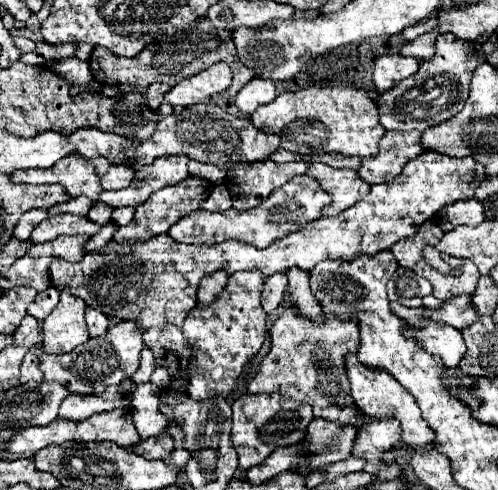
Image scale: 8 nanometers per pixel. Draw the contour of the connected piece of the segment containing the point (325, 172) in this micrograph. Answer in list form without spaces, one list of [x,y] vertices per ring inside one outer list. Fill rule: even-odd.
[[[310,162],[306,174],[318,180],[322,190],[330,196],[330,204],[322,208],[322,216],[340,214],[370,192],[370,184],[364,184],[360,176],[356,176],[356,170],[338,170],[328,164]]]

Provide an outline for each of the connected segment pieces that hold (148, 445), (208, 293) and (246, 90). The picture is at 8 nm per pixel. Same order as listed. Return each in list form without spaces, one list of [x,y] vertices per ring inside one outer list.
[[[160,434],[160,436],[152,436],[142,440],[138,446],[130,448],[132,452],[144,456],[146,460],[156,460],[156,458],[168,458],[174,450],[174,438],[168,434]]]
[[[218,270],[214,274],[208,274],[202,278],[200,286],[198,286],[198,304],[206,306],[210,304],[218,294],[220,294],[220,288],[224,288],[224,284],[228,282],[228,272],[226,270]]]
[[[252,78],[234,98],[236,106],[244,114],[252,114],[258,106],[264,106],[276,98],[276,88],[274,82],[270,80],[260,80]]]

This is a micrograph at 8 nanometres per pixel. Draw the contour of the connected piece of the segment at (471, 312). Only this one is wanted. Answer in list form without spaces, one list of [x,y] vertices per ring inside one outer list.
[[[466,294],[442,302],[442,308],[438,308],[438,310],[428,310],[428,316],[436,318],[444,324],[450,324],[458,330],[466,328],[468,324],[474,324],[480,318],[478,312],[470,304],[470,296],[466,296]]]

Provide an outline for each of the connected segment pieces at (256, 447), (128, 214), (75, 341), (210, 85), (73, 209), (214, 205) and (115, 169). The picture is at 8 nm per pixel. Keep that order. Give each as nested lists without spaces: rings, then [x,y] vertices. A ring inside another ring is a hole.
[[[244,394],[238,400],[232,402],[232,446],[238,452],[238,468],[250,470],[252,466],[258,466],[264,462],[266,456],[270,456],[276,448],[292,446],[296,444],[310,424],[312,408],[310,404],[296,404],[290,400],[280,400],[280,396],[268,396],[268,394]]]
[[[116,208],[114,210],[114,214],[112,214],[112,220],[118,224],[118,226],[126,226],[126,224],[130,224],[132,220],[134,220],[134,214],[136,214],[136,210],[134,208]]]
[[[68,286],[60,290],[60,302],[42,322],[42,350],[48,354],[64,354],[84,344],[90,334],[84,322],[86,304],[76,298]]]
[[[216,62],[206,70],[202,70],[200,74],[180,80],[180,84],[176,84],[170,92],[166,92],[164,98],[174,108],[178,106],[186,108],[198,102],[206,102],[214,94],[224,92],[230,86],[230,82],[232,82],[230,66],[226,62]]]
[[[74,198],[74,200],[68,200],[68,202],[62,202],[62,204],[56,204],[56,206],[48,208],[48,214],[54,216],[54,214],[68,212],[68,214],[76,214],[76,216],[86,216],[88,208],[90,208],[90,200]]]
[[[224,184],[214,186],[212,194],[208,196],[208,200],[204,200],[202,208],[204,210],[212,210],[212,212],[222,212],[222,210],[232,208],[232,196],[230,196],[228,188]]]
[[[112,166],[108,176],[104,176],[102,180],[102,188],[104,190],[118,190],[118,188],[126,188],[134,178],[134,170],[128,166]]]

